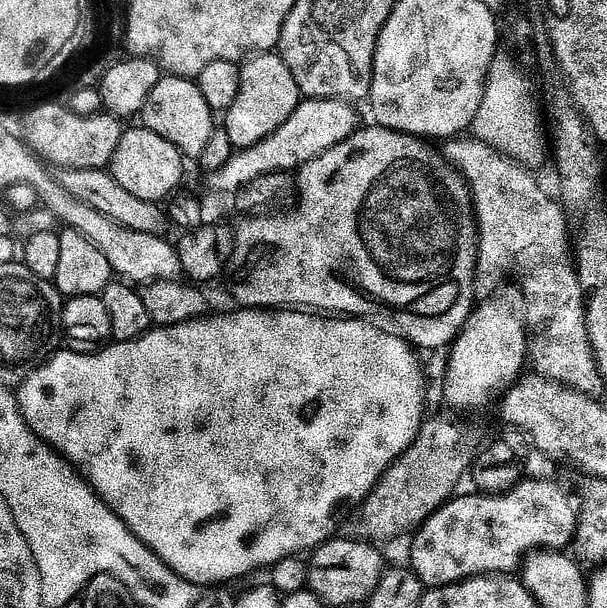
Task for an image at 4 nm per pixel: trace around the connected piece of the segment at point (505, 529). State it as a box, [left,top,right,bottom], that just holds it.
[410,480,582,589]

